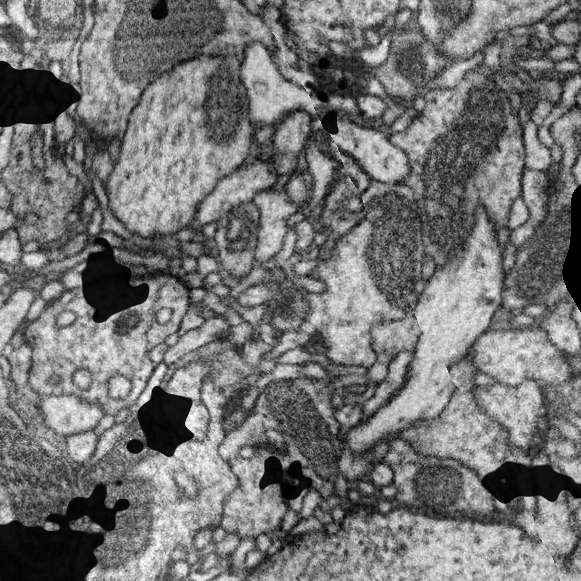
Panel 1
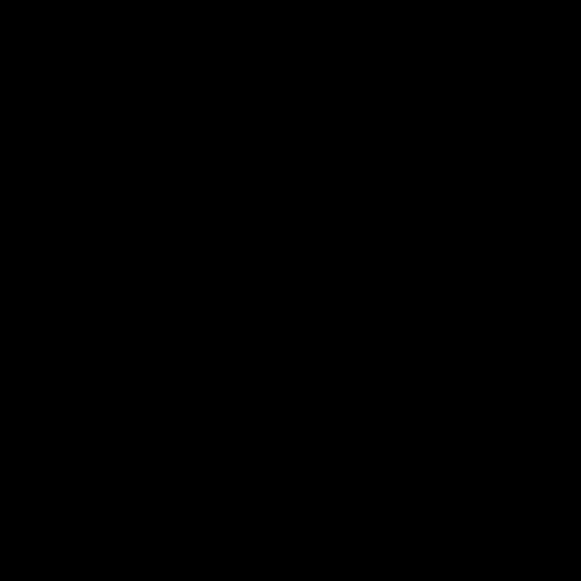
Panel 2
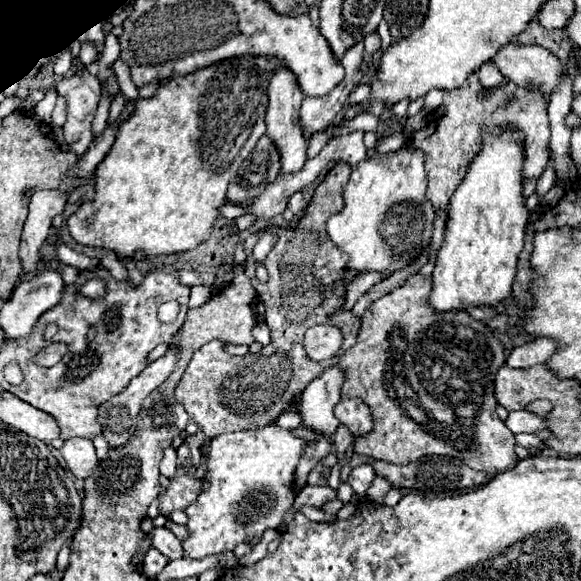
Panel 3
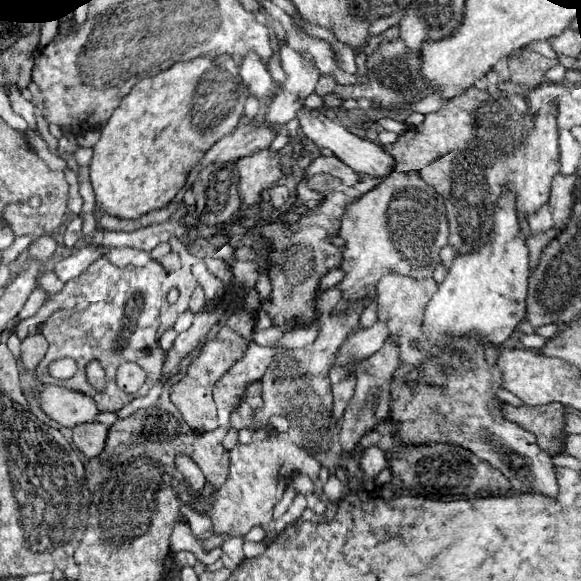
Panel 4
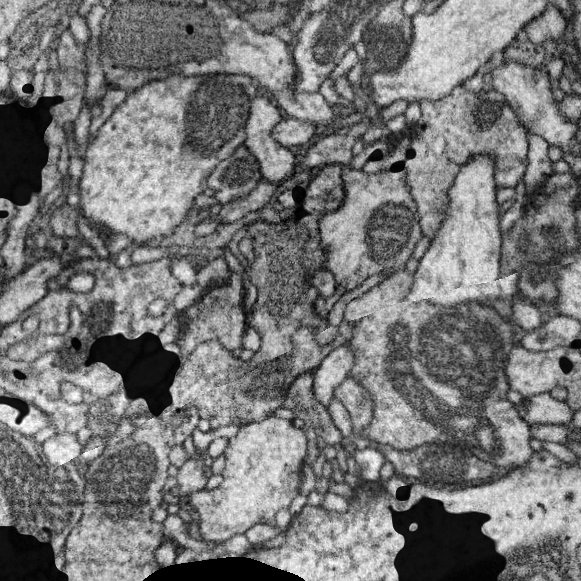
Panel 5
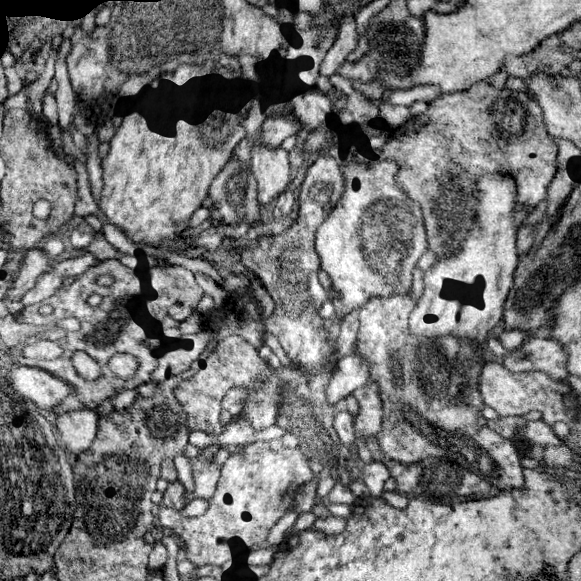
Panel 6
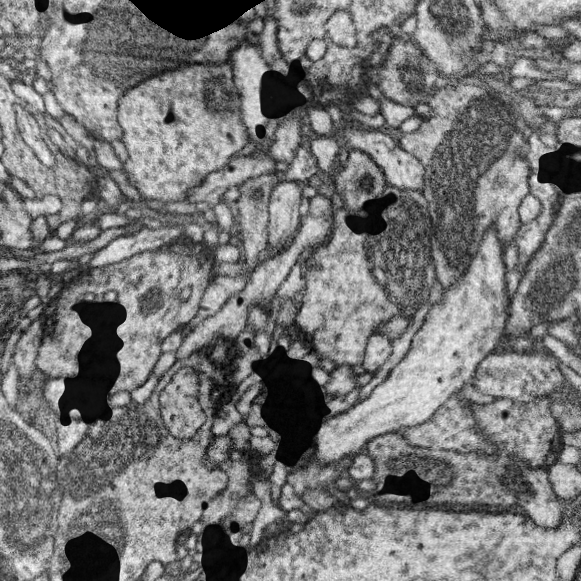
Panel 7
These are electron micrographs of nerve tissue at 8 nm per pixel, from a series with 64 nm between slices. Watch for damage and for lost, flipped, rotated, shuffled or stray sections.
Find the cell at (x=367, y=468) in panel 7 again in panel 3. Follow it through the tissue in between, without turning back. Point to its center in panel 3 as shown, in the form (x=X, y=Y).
(x=360, y=479)

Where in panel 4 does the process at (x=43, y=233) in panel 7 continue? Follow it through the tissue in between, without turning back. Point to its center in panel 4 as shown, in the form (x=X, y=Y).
(x=2, y=238)

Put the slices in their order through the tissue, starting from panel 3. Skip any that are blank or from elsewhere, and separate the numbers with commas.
3, 5, 6, 4, 1, 7

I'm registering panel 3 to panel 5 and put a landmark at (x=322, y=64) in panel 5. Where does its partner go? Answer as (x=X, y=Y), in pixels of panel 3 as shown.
(x=346, y=40)

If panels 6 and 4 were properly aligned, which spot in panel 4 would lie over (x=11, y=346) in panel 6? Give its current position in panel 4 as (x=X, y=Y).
(x=26, y=364)

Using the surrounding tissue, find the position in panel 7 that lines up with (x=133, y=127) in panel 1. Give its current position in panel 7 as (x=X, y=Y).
(x=127, y=119)

